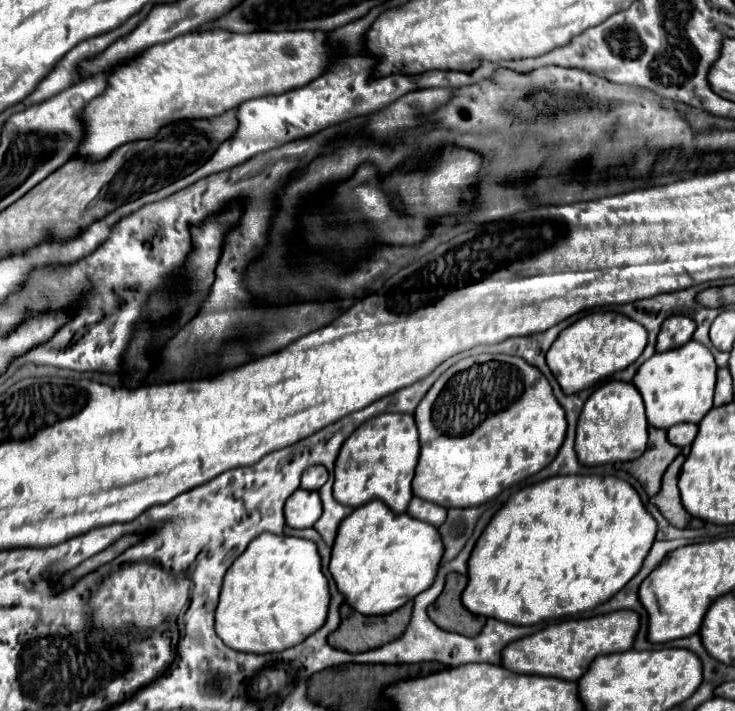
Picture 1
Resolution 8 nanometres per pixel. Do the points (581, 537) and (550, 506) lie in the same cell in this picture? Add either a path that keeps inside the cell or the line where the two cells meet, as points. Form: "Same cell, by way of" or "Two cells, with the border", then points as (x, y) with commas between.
Same cell, by way of (567, 527)

